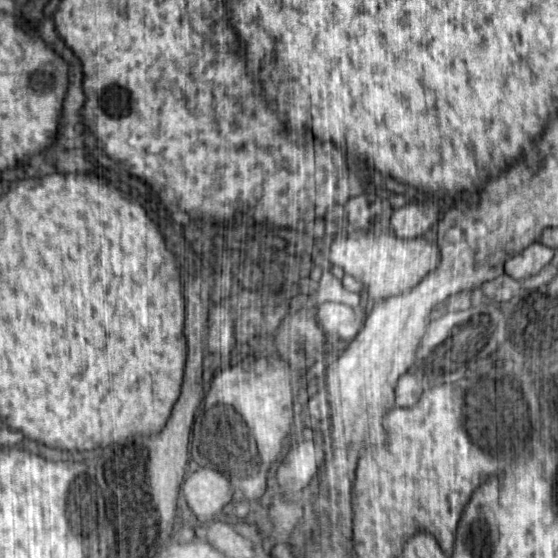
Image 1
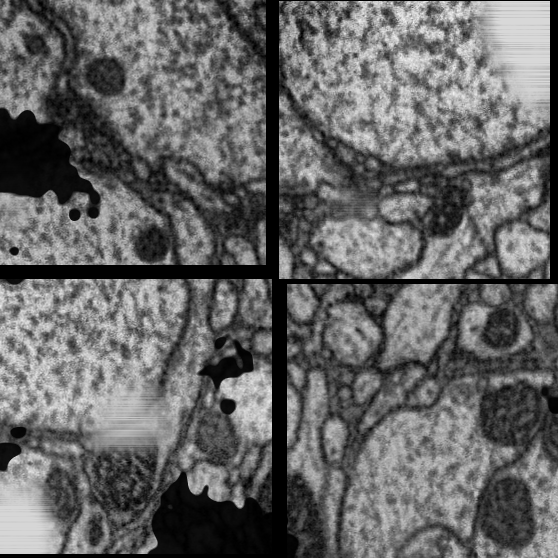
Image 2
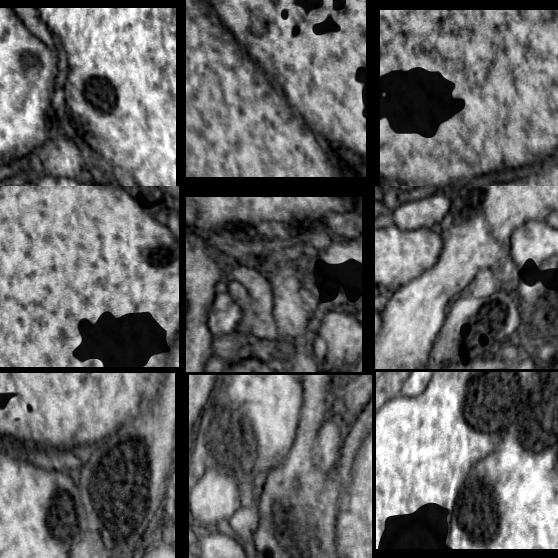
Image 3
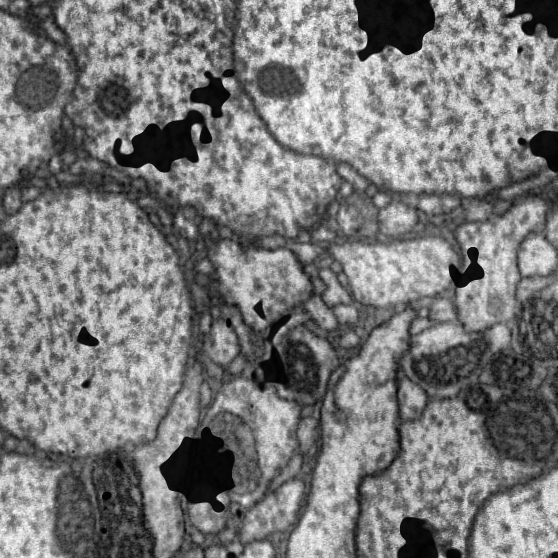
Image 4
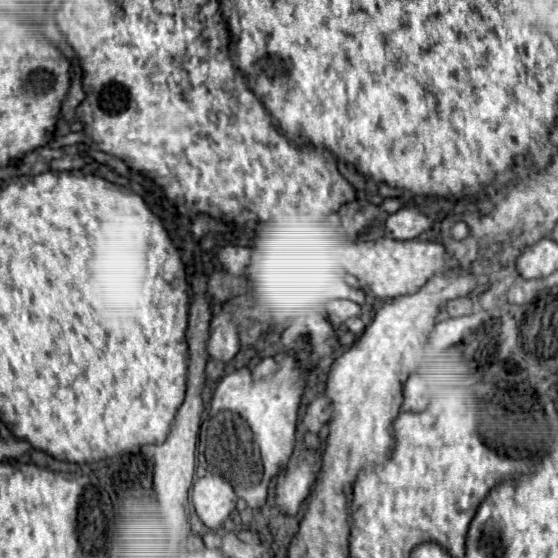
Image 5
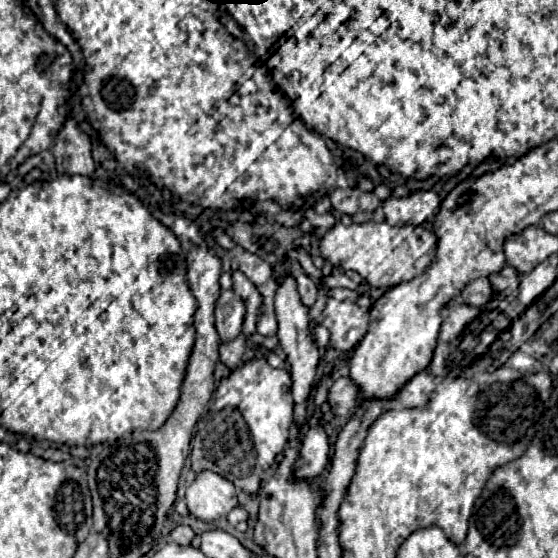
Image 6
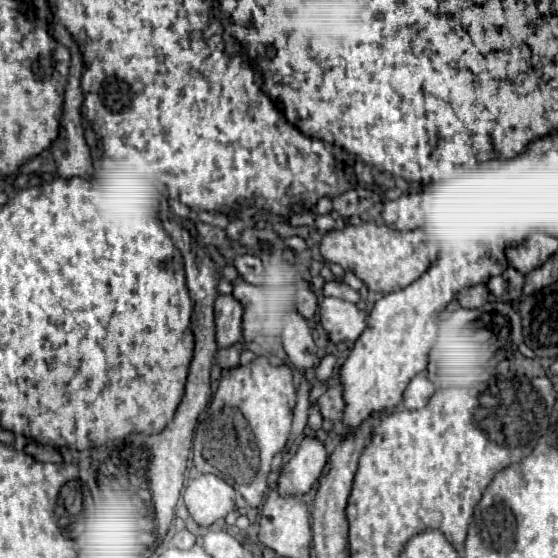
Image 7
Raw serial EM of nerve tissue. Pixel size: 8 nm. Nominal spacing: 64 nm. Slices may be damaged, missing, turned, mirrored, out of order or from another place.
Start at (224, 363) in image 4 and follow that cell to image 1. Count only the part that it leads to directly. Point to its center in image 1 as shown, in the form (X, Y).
(220, 342)

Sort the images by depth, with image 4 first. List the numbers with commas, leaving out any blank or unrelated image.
4, 5, 1, 7, 6, 3, 2

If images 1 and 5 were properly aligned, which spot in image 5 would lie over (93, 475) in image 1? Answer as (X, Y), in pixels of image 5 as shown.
(102, 486)

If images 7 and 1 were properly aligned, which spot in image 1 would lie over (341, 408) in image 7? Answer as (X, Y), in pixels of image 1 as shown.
(338, 403)

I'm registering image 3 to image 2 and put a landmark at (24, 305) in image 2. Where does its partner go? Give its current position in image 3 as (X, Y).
(14, 292)

